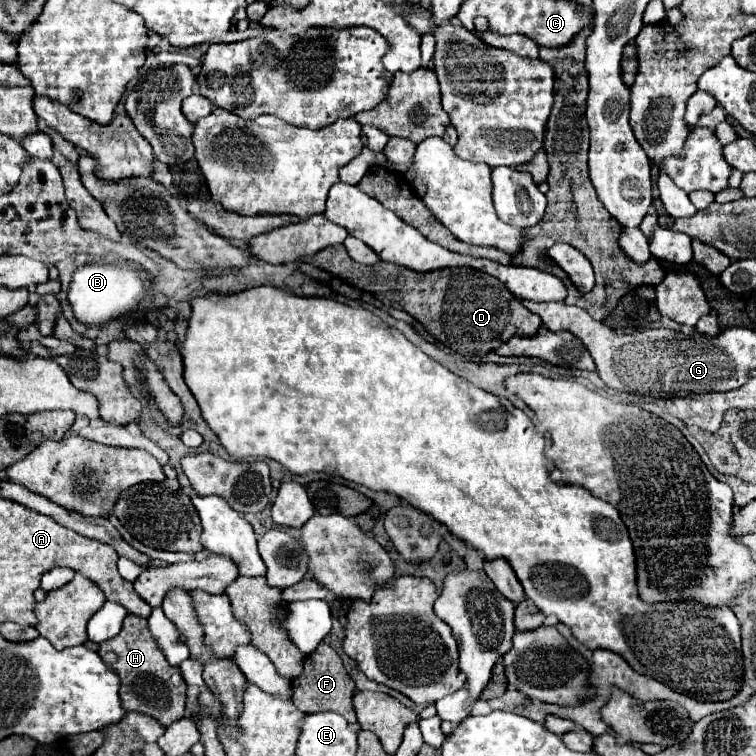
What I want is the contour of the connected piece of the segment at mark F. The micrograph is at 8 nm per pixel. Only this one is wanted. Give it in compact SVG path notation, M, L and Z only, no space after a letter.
M321 642L317 650L305 658L303 672L293 680L293 702L301 712L317 714L317 712L331 710L331 712L341 714L349 724L357 722L355 710L351 704L353 692L355 692L355 682L349 678L347 670L343 668L339 654L325 642Z

